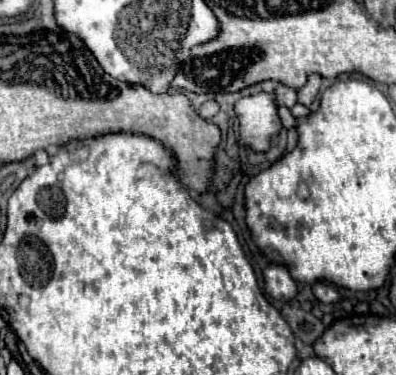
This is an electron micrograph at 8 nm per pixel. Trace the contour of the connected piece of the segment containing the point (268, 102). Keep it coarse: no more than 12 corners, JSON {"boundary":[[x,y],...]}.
{"boundary":[[272,94],[240,98],[242,142],[258,152],[282,128]]}

